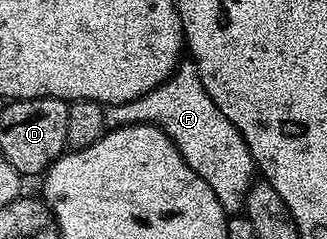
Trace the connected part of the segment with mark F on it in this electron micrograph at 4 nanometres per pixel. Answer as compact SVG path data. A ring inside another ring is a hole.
M179 60L174 74L152 91L132 99L128 103L107 105L104 109L106 124L110 127L120 125L155 125L184 155L184 163L212 187L220 207L227 214L238 215L246 204L246 192L256 180L254 160L236 127L228 123L224 111L212 103L212 95L204 91L204 83L198 74L193 60ZM242 169L242 177L238 172Z

